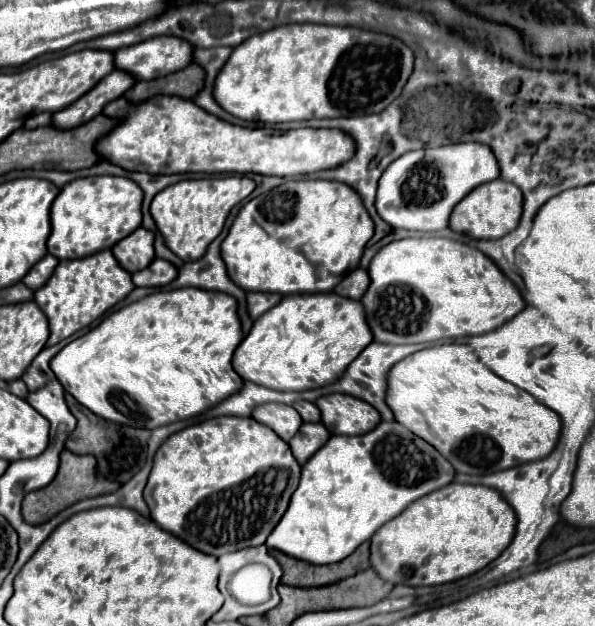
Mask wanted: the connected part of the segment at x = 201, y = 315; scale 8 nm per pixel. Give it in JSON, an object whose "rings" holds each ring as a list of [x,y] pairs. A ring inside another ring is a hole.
{"rings":[[[186,287],[178,291],[152,293],[110,313],[92,331],[68,343],[50,361],[50,367],[60,385],[94,415],[128,427],[156,429],[194,417],[218,405],[242,387],[240,375],[232,369],[232,355],[240,341],[242,329],[236,315],[236,299],[218,291]]]}

